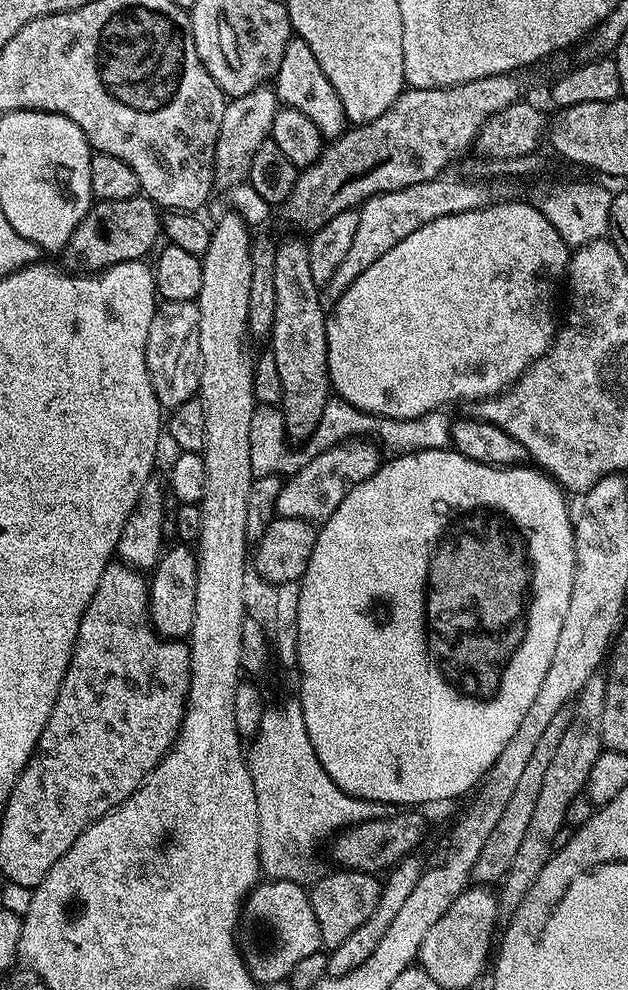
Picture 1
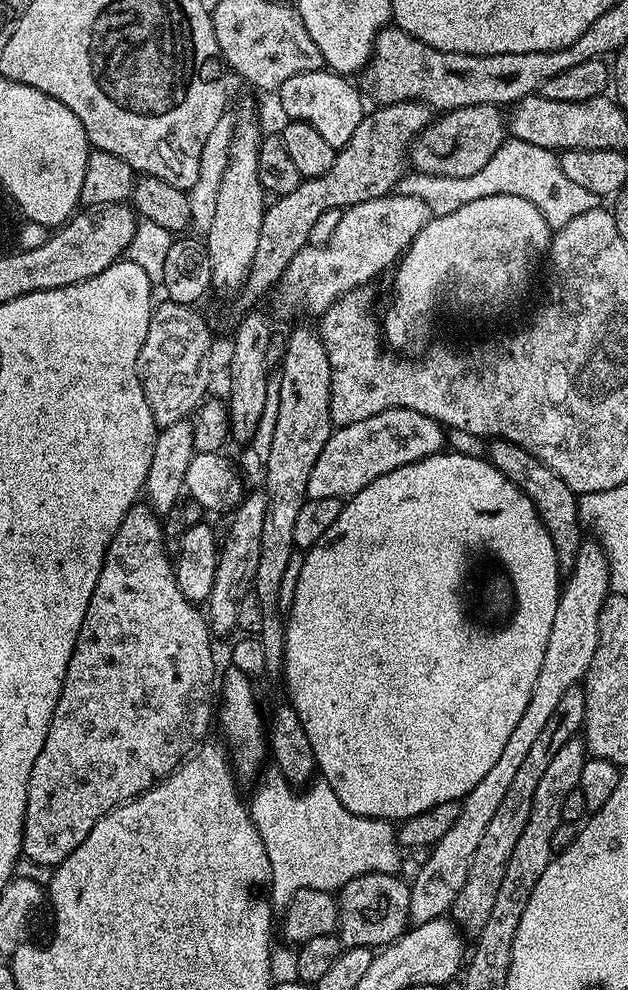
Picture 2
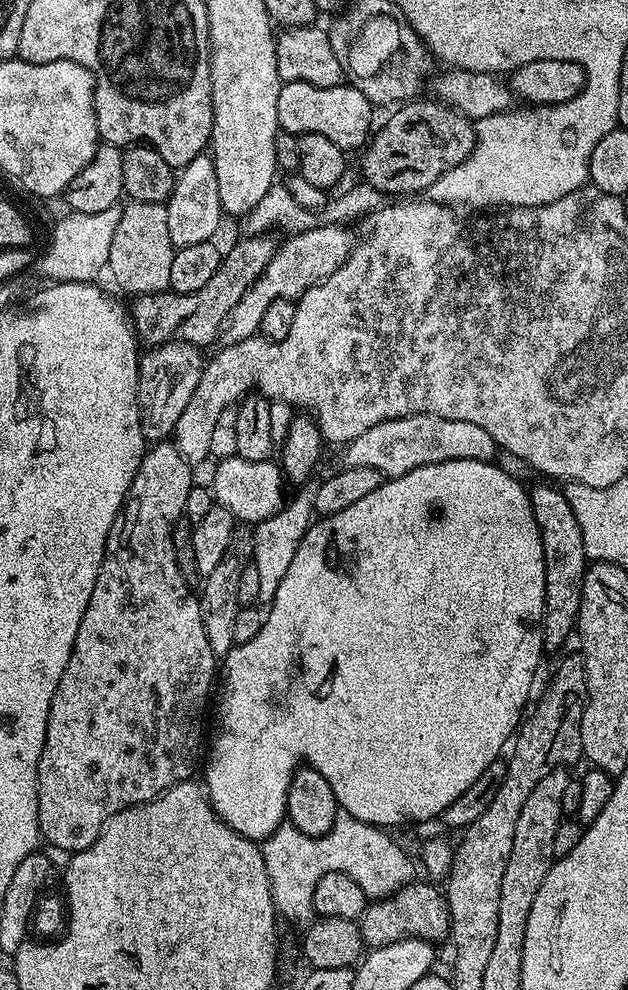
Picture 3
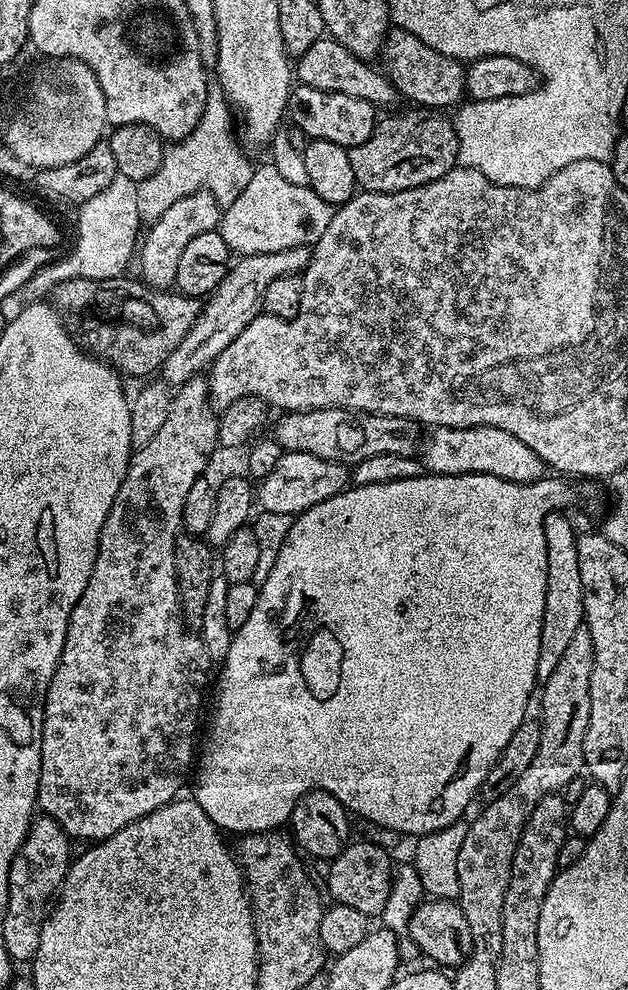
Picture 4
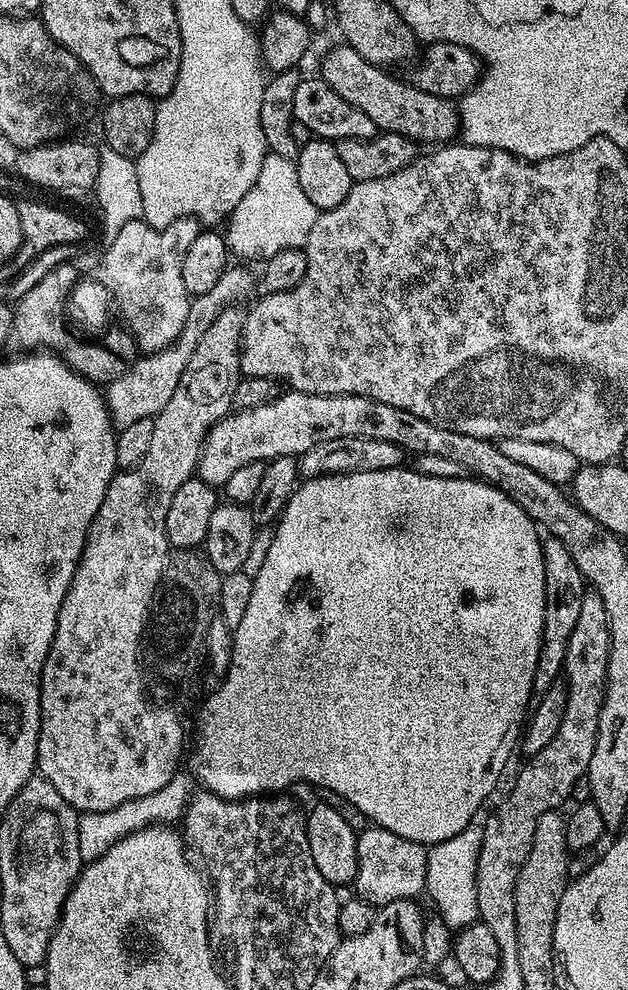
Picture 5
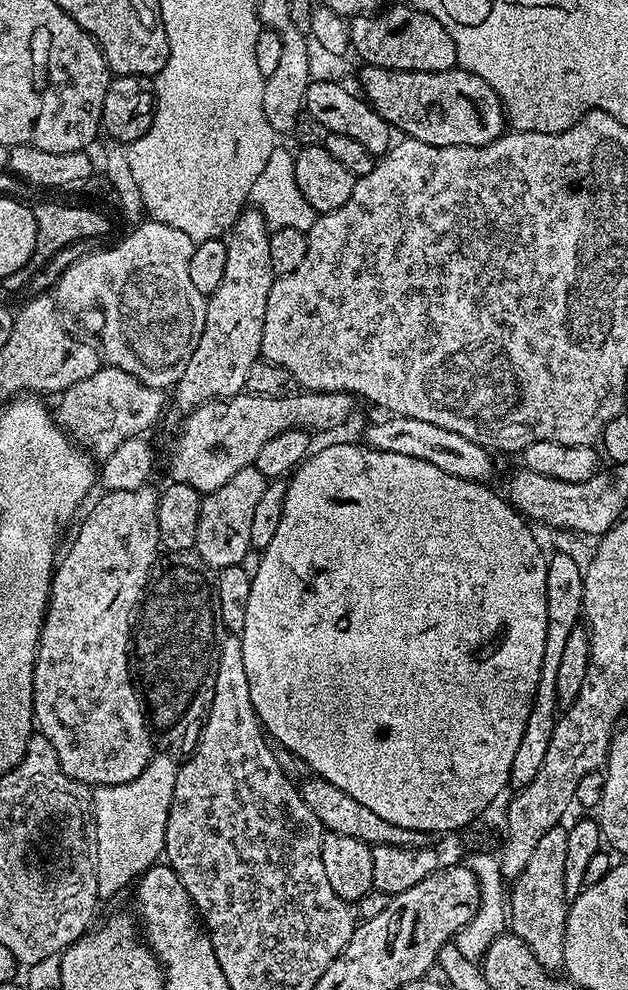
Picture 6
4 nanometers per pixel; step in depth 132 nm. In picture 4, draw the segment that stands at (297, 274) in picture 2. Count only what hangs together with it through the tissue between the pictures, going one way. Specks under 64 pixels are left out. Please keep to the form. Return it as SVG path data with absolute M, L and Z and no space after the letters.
M298 247L278 250L277 253L239 257L229 267L228 273L224 275L215 292L207 297L206 303L200 309L199 318L194 322L194 326L190 326L190 334L186 334L186 338L178 342L174 354L166 358L162 369L163 383L179 386L211 369L212 364L222 354L222 350L226 350L226 346L230 346L230 342L234 342L234 338L238 338L238 334L242 334L244 327L261 311L266 286L270 286L274 278L303 273L308 265L309 255L307 247Z

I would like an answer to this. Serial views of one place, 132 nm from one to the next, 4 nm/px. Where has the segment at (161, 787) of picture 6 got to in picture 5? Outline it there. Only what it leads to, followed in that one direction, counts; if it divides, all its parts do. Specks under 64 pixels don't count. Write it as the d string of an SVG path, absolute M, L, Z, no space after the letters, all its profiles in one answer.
M177 770L174 778L170 778L170 782L162 786L162 790L154 790L154 794L146 794L146 798L134 798L130 802L122 802L122 806L114 806L114 810L83 813L78 822L78 850L81 861L97 860L122 838L143 828L151 828L153 824L175 825L188 809L188 801L194 790L190 776L189 780L184 770Z

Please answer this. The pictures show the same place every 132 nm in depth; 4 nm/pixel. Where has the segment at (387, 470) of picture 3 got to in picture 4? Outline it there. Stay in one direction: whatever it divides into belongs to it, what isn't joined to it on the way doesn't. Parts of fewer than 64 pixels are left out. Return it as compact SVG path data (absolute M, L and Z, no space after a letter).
M474 426L473 428L432 428L422 444L422 463L429 473L438 476L461 476L471 472L490 474L501 482L533 484L544 479L546 466L526 442L514 438L498 426Z

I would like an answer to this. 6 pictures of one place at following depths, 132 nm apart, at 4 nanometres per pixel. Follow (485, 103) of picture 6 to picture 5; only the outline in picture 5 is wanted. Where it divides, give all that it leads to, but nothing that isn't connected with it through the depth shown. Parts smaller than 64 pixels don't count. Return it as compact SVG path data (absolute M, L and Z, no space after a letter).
M341 43L324 56L318 76L326 82L326 86L330 86L330 90L346 98L350 106L368 115L370 122L374 122L380 132L393 132L421 145L432 144L428 146L455 141L460 130L457 105L449 97L430 94L407 79L399 80L388 72L391 71L362 58L362 54L358 54L358 50L354 50L349 44Z

